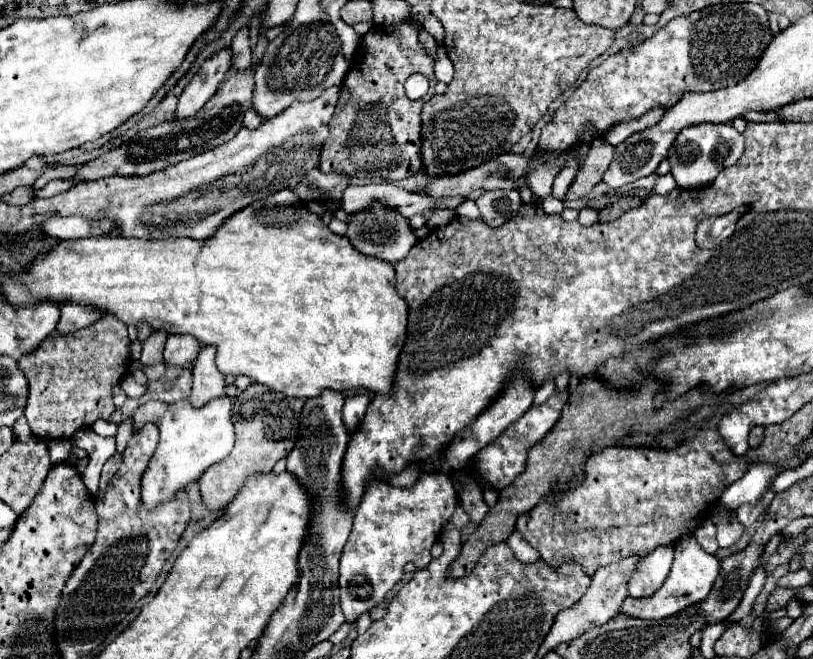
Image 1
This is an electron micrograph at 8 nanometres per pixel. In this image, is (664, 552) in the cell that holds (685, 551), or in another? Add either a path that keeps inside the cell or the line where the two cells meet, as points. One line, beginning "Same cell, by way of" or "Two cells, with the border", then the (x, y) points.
Two cells, with the border (629, 596), (648, 598), (656, 594), (656, 591), (662, 587), (664, 581), (668, 578), (675, 553), (673, 546)

